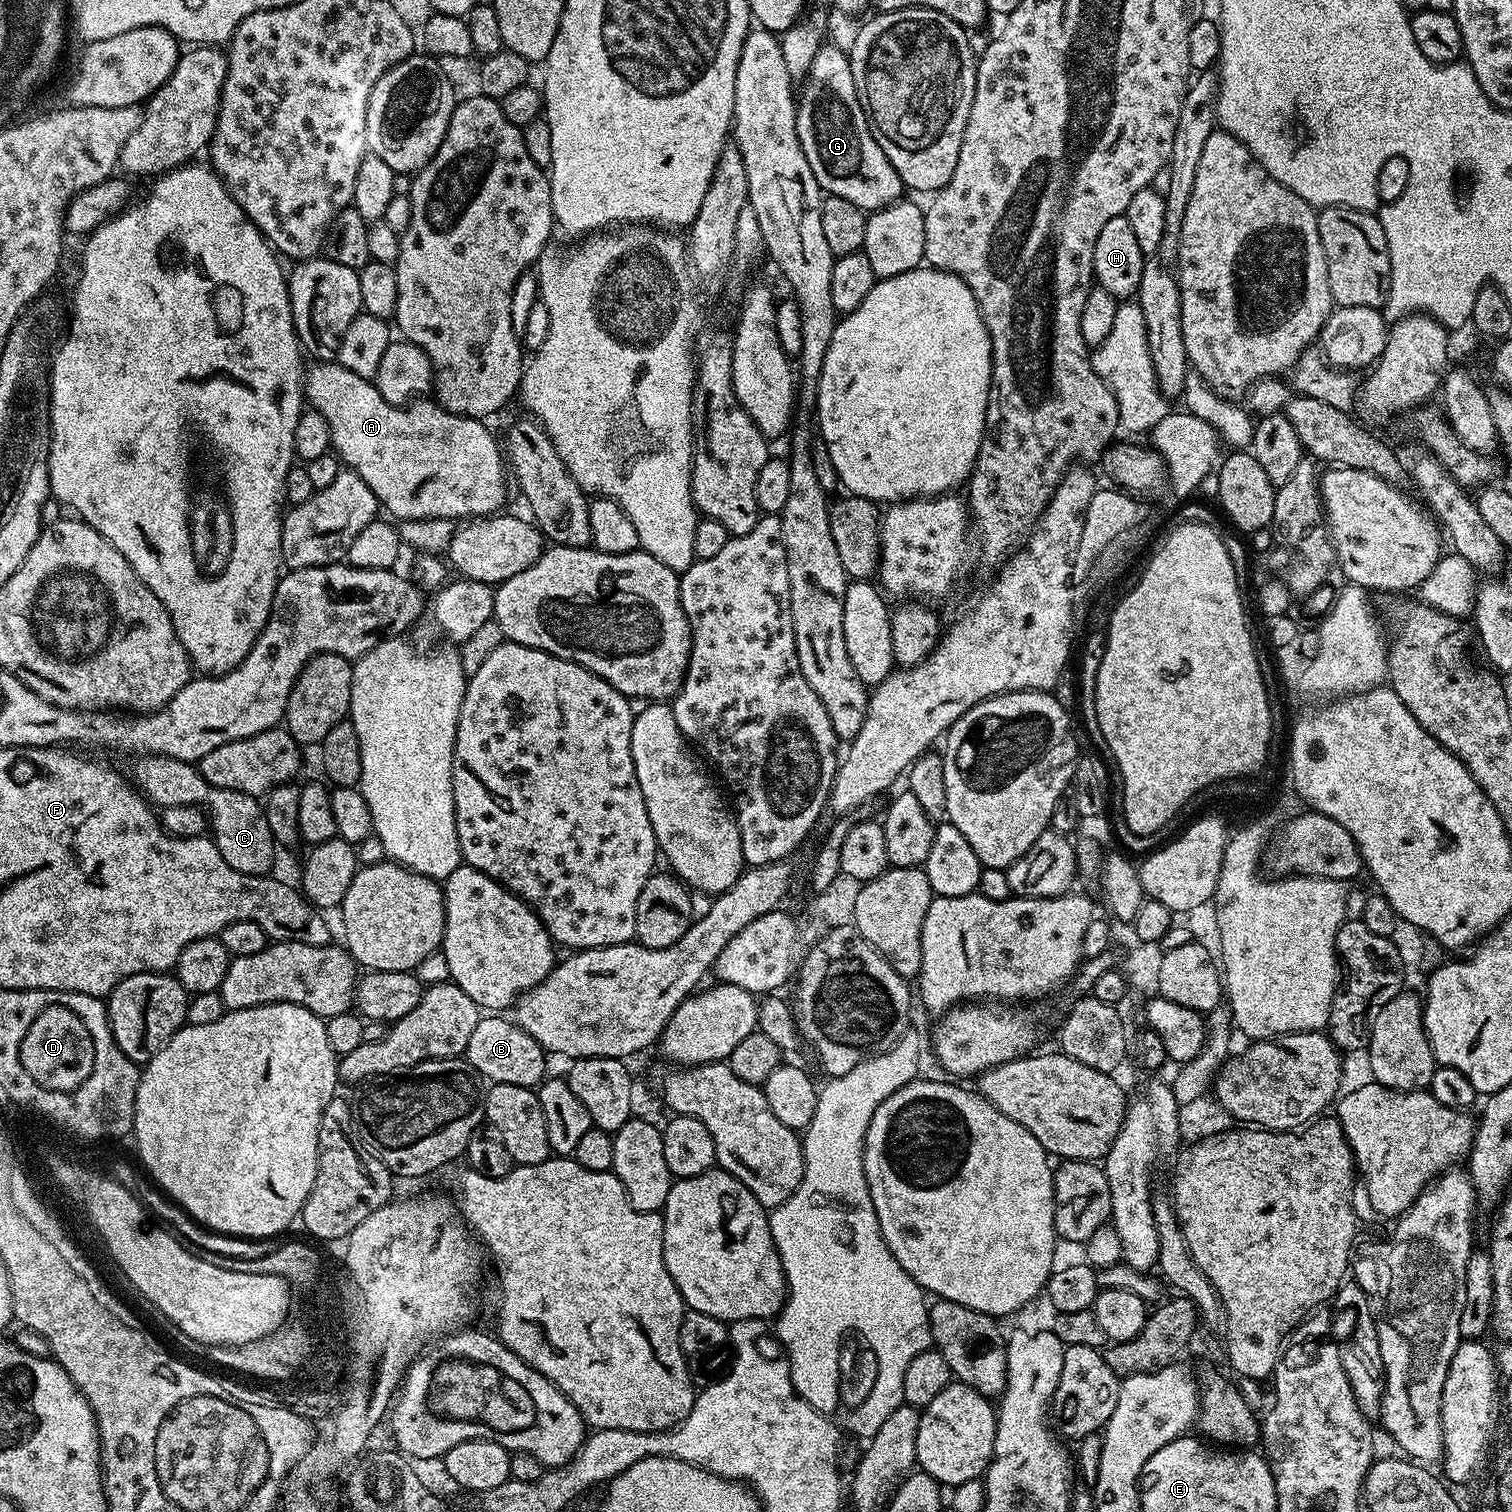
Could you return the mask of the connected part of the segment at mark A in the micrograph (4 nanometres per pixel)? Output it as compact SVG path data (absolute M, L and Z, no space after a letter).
M316 362L306 372L306 400L311 407L326 418L332 435L335 455L351 471L359 474L362 482L370 486L377 501L397 521L451 520L483 518L501 511L508 484L504 481L506 456L502 444L492 437L483 419L475 416L459 416L428 398L417 398L407 407L386 402L378 394L375 383L367 376L354 374L338 362Z

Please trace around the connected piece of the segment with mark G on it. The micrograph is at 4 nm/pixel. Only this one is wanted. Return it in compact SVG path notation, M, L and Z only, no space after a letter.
M828 42L814 54L810 70L798 88L796 129L802 154L806 154L814 178L827 195L846 198L846 202L854 202L854 206L863 208L868 214L901 199L904 183L874 138L856 93L845 49L835 48Z

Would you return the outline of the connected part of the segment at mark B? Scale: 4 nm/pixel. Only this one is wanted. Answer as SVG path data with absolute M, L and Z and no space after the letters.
M481 1015L478 1026L474 1026L474 1034L470 1034L464 1056L485 1081L535 1089L546 1079L546 1051L526 1030L520 1028L514 1019L504 1016L507 1015Z

